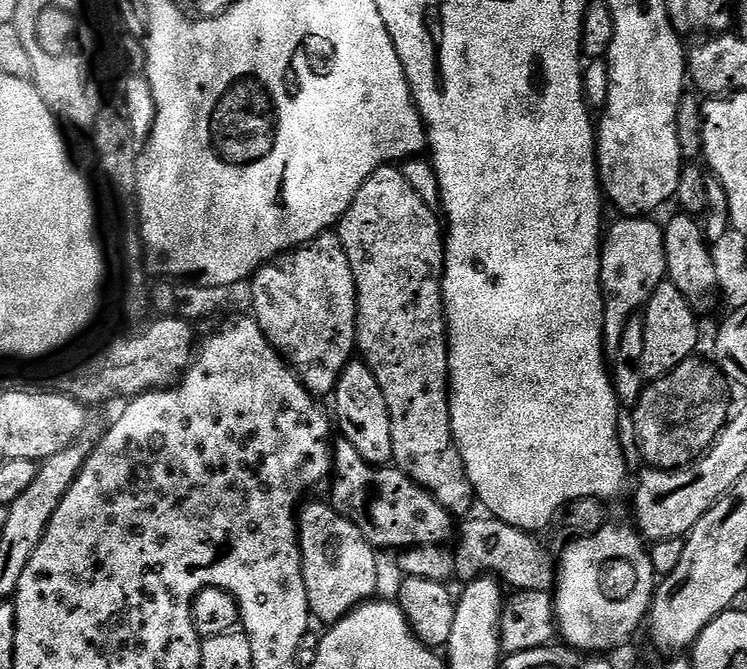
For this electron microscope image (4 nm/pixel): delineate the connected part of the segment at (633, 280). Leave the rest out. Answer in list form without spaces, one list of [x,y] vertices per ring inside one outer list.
[[[620,218],[603,237],[600,286],[604,291],[604,329],[609,345],[619,345],[626,326],[637,313],[648,307],[649,298],[657,286],[665,283],[668,275],[664,228],[654,221],[652,218]]]

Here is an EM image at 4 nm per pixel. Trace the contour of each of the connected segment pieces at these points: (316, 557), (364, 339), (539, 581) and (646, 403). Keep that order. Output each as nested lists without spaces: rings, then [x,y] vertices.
[[[331,503],[306,504],[298,512],[298,531],[300,553],[304,557],[304,585],[309,610],[316,620],[320,619],[324,623],[324,626],[331,626],[375,597],[372,595],[380,588],[380,564],[376,561],[378,552],[364,537],[362,530],[358,530],[354,522],[350,522],[341,512],[336,511]]]
[[[402,174],[396,176],[384,176],[373,179],[360,193],[354,207],[348,211],[346,219],[339,225],[340,232],[339,243],[342,245],[348,257],[352,260],[352,269],[356,275],[356,290],[360,298],[360,319],[358,321],[358,352],[363,363],[368,365],[369,370],[378,378],[378,386],[382,386],[382,394],[386,398],[386,406],[392,415],[392,437],[394,438],[394,460],[400,471],[405,472],[413,482],[425,488],[432,497],[453,518],[468,518],[473,515],[472,507],[477,507],[476,491],[468,477],[468,471],[464,465],[464,459],[460,453],[460,448],[456,444],[456,436],[452,432],[452,402],[450,399],[450,369],[448,367],[448,313],[445,303],[445,281],[442,277],[445,275],[446,261],[446,228],[436,217],[437,209],[433,205],[427,204],[406,182]]]
[[[468,518],[459,525],[460,545],[454,548],[456,576],[464,582],[491,576],[503,582],[509,589],[521,592],[552,592],[556,586],[558,564],[548,553],[548,548],[539,535],[523,532],[495,518],[476,520]]]
[[[693,358],[682,362],[672,372],[663,373],[653,379],[644,389],[642,398],[634,406],[632,424],[636,427],[636,440],[640,443],[640,452],[649,469],[672,472],[675,468],[685,468],[696,460],[701,460],[712,448],[720,432],[728,425],[728,388],[730,381],[715,363]]]

